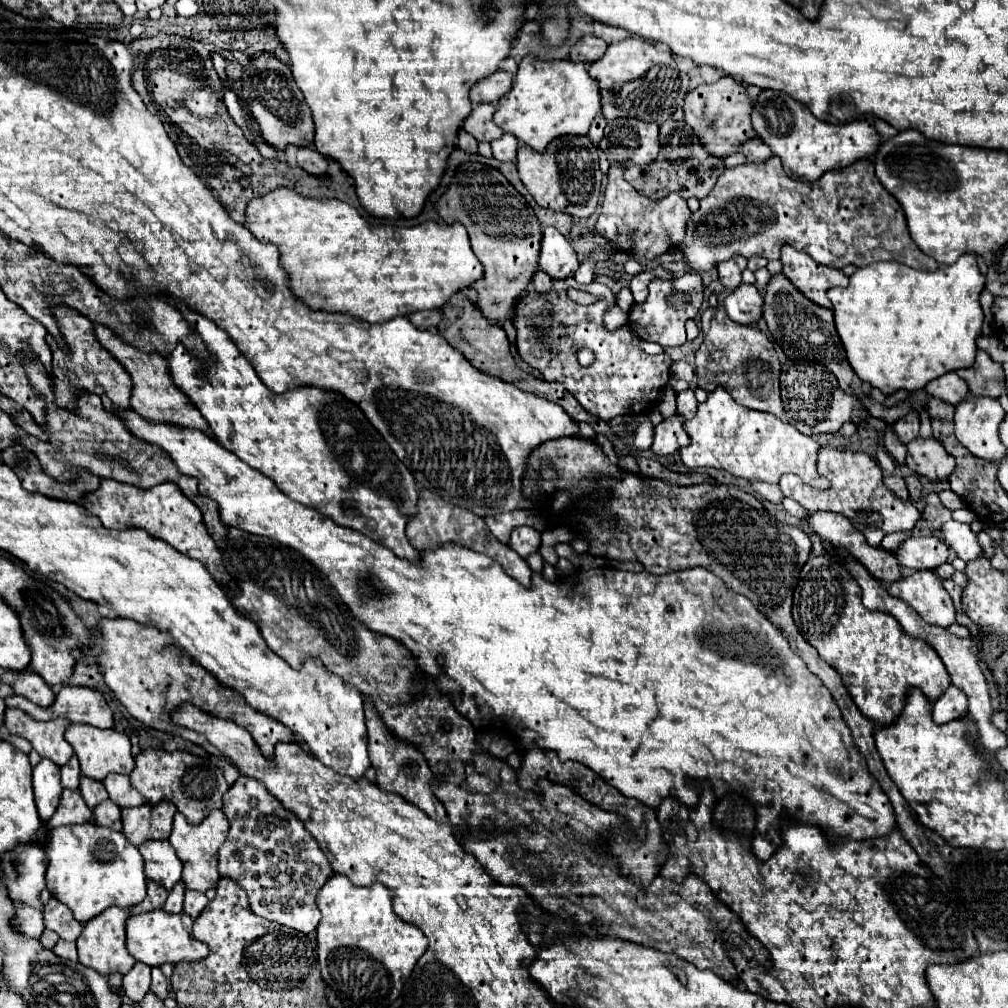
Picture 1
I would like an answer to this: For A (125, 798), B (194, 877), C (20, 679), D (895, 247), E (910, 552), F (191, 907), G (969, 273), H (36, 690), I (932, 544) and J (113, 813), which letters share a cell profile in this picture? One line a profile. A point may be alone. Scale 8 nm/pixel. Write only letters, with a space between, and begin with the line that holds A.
A
B
C H
D
E I
F
G
J

